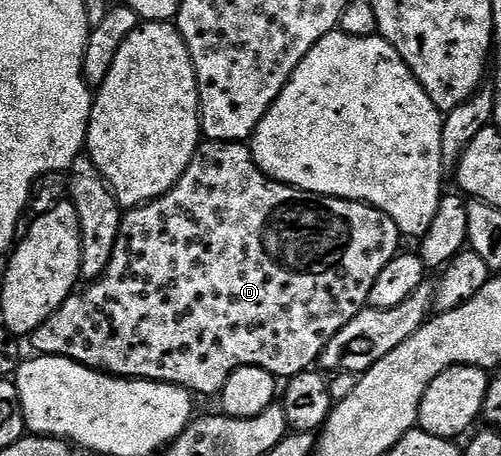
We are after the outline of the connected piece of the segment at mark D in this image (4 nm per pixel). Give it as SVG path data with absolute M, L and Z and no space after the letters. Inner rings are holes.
M201 141L200 146L196 150L196 155L190 160L190 164L186 168L186 172L178 180L178 184L170 192L166 192L160 198L155 198L152 202L147 202L144 206L133 206L120 219L120 231L118 238L114 244L112 259L108 267L102 272L100 278L95 282L85 285L79 292L73 292L71 296L51 314L44 323L30 336L30 342L37 355L45 358L69 358L75 362L80 362L83 366L89 366L92 370L100 370L104 374L110 374L113 378L144 378L147 382L169 382L171 386L181 386L183 390L191 392L193 395L212 394L219 395L221 388L226 384L228 377L234 373L240 366L257 366L258 368L266 368L266 372L270 372L277 380L287 380L293 378L295 374L301 374L304 370L311 370L320 361L320 354L326 348L326 344L330 344L330 340L339 330L346 328L346 324L350 324L350 320L354 320L354 316L358 316L360 311L368 306L368 297L370 296L370 288L374 288L374 280L378 280L378 276L382 273L382 268L386 268L386 264L390 264L390 260L395 258L401 249L402 235L400 230L394 224L394 220L390 220L390 216L386 216L381 210L374 209L364 202L351 202L345 198L327 198L321 194L311 194L305 190L299 190L293 186L287 186L281 182L274 182L266 177L263 172L256 167L256 161L252 159L251 149L244 142L209 142Z

